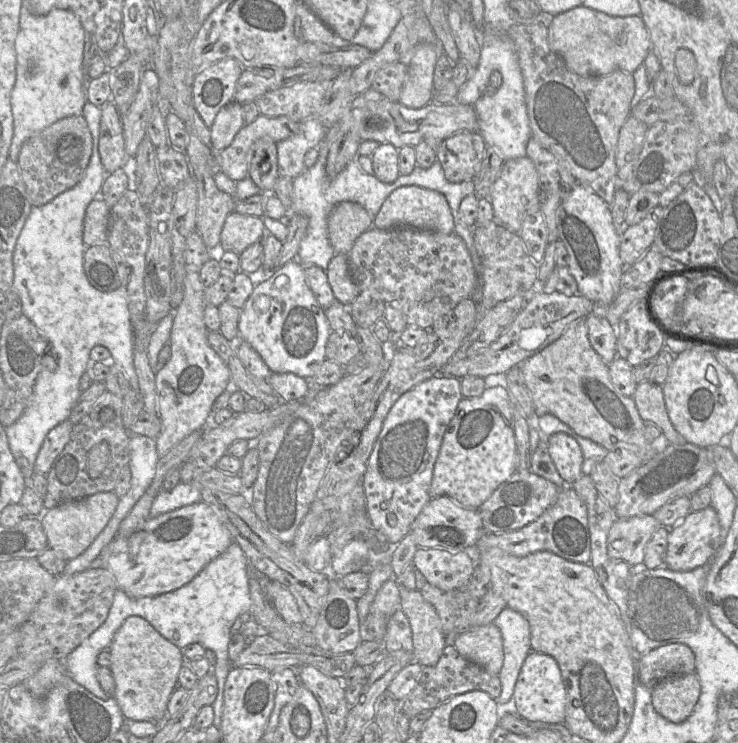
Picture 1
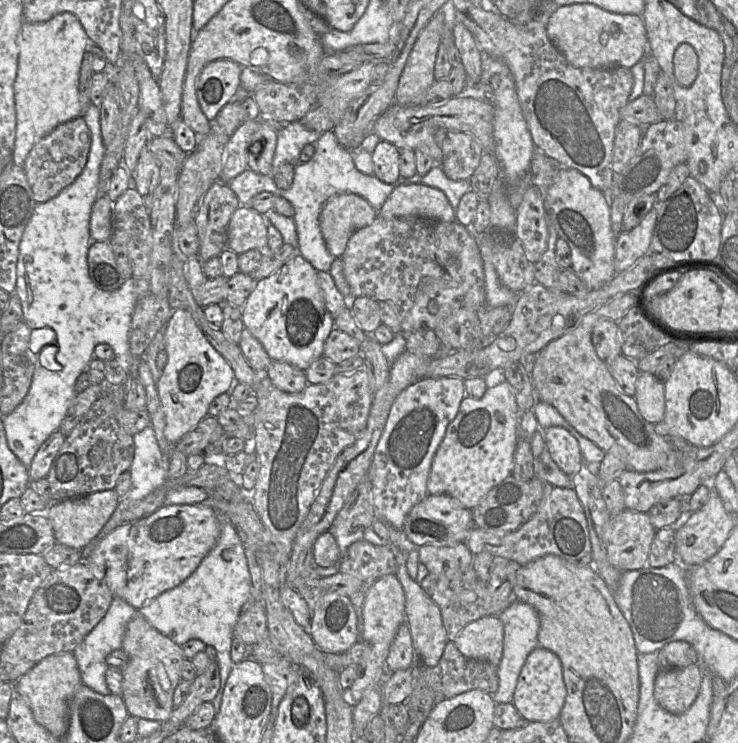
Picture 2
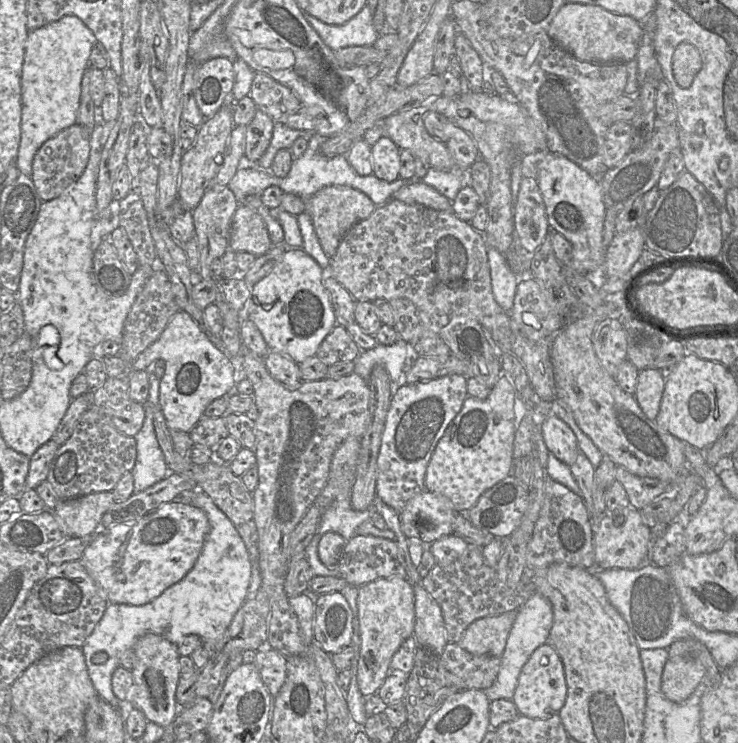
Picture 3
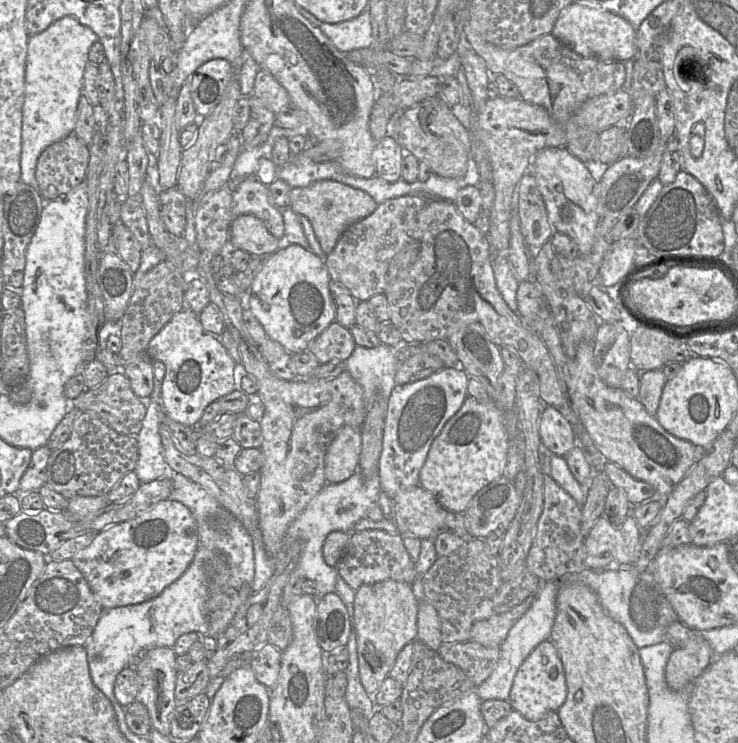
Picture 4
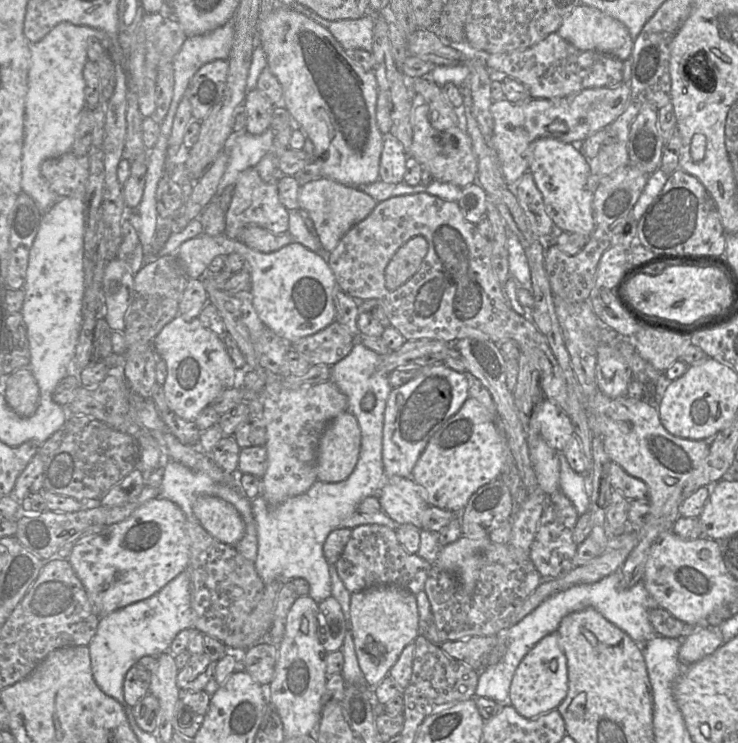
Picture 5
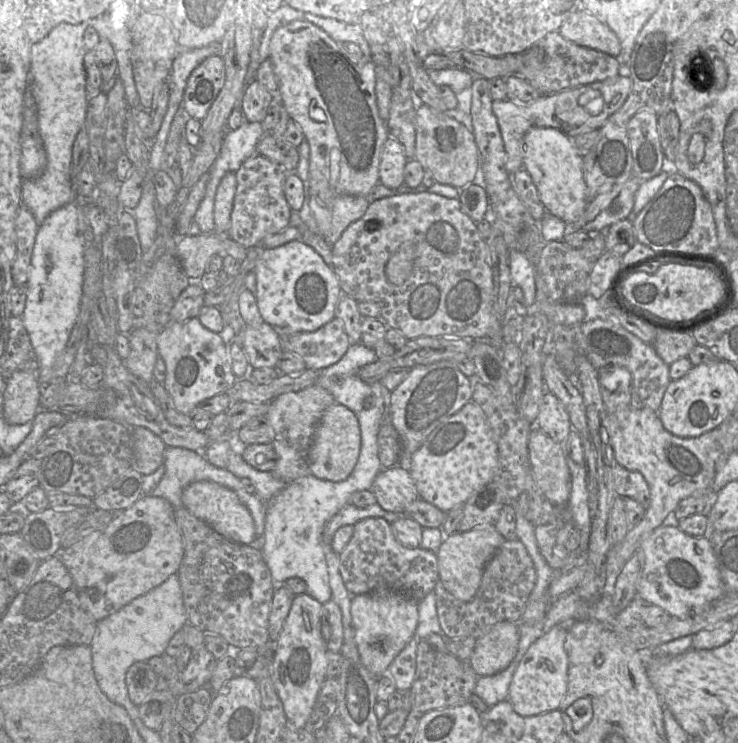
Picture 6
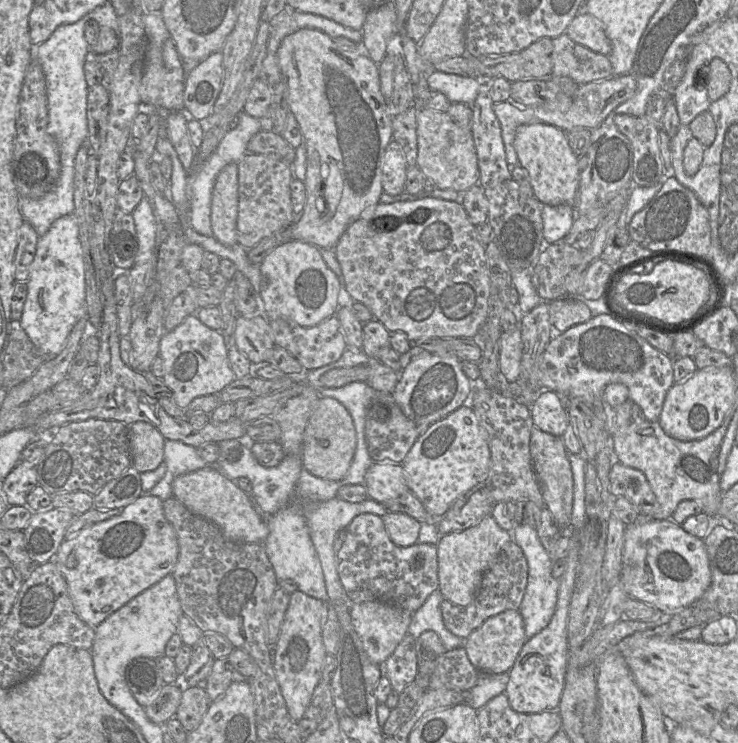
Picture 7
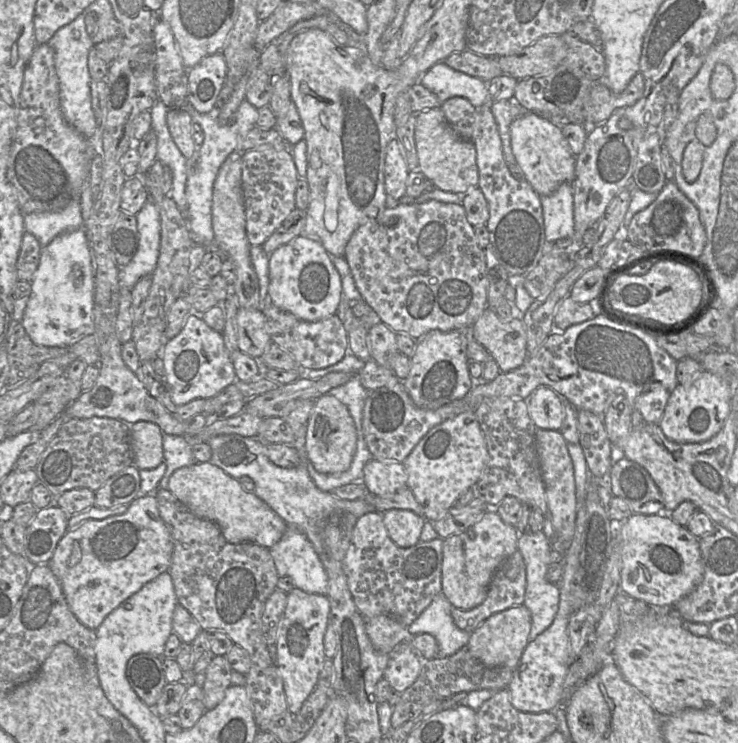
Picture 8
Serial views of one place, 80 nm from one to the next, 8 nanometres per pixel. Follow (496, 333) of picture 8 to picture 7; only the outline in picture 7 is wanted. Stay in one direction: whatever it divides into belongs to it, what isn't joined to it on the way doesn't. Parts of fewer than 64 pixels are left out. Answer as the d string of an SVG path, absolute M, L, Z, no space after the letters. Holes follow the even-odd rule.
M520 324L505 330L500 338L499 368L505 379L515 382L520 375L522 337Z

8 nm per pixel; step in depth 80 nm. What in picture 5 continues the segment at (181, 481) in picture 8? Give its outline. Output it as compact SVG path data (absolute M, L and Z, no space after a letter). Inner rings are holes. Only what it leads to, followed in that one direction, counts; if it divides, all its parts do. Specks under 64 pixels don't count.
M200 496L193 505L193 513L202 527L219 541L235 545L244 535L244 522L229 502L213 496Z

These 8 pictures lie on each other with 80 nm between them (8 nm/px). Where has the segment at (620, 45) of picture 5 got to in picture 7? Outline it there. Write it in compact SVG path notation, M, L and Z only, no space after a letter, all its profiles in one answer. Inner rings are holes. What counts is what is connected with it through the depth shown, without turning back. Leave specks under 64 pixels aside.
M579 13L567 27L565 34L575 43L605 56L611 52L611 43L601 25L588 13Z

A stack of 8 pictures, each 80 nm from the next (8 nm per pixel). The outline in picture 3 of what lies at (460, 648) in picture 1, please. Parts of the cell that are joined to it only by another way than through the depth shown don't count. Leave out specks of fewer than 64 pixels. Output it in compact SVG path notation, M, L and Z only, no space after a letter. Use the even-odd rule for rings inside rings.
M513 610L475 620L457 644L473 655L501 658L516 616L517 611Z

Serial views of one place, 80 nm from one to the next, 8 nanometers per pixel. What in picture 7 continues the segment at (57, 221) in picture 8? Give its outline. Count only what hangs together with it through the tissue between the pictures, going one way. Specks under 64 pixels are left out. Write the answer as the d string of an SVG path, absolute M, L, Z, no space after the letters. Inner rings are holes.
M56 182L50 192L38 199L19 197L18 207L23 221L30 223L41 237L57 219L74 213L74 183Z

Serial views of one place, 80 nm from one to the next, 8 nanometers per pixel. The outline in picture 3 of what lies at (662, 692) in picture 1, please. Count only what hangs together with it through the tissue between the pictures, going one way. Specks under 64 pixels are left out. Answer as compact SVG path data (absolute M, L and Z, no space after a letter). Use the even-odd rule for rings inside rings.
M669 657L663 668L661 691L667 699L681 703L691 696L705 676L702 663L693 657Z

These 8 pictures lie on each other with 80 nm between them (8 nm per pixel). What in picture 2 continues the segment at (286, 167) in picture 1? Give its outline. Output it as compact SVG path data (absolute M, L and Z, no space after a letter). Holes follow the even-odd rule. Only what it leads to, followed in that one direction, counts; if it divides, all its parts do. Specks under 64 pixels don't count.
M289 122L277 132L276 150L272 162L273 168L290 163L298 164L300 153L307 144L315 143L322 132L310 130L299 122Z

